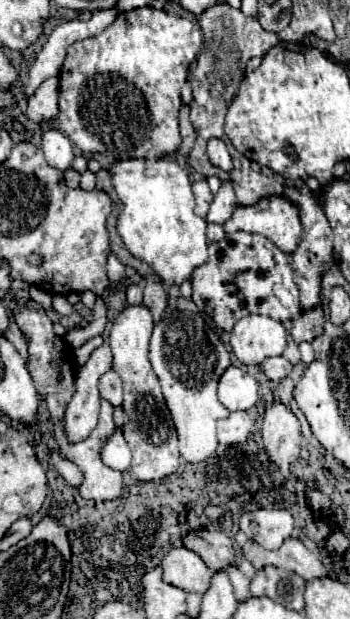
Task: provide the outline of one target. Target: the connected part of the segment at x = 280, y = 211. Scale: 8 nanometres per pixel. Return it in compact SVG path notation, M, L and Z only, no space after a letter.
M270 197L270 199L260 199L256 205L242 207L238 205L234 215L224 223L226 233L236 233L236 231L246 231L246 233L258 233L270 239L280 251L292 253L294 247L298 245L298 239L302 235L300 219L298 219L298 209L284 197Z

